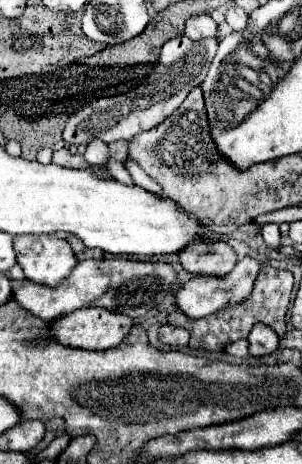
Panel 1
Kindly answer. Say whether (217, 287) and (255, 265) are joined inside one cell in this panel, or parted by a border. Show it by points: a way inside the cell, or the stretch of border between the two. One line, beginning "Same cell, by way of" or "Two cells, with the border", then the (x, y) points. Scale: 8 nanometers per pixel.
Same cell, by way of (238, 274)

